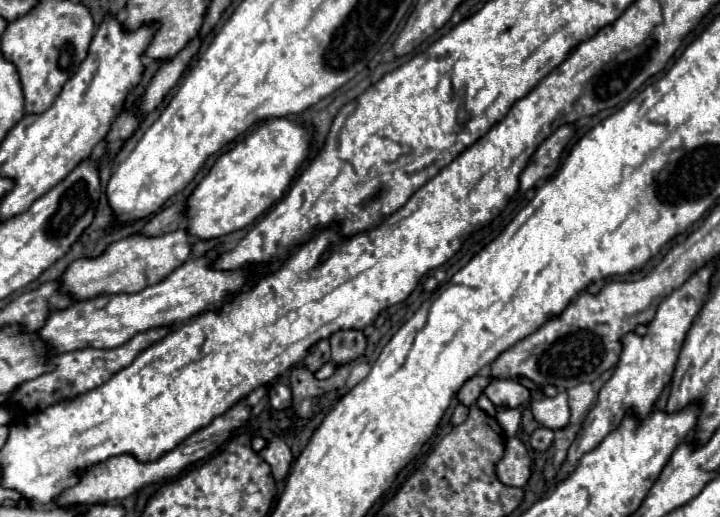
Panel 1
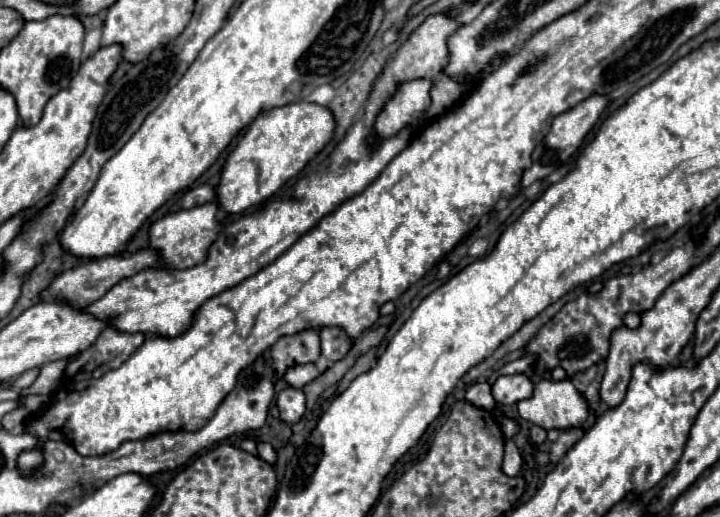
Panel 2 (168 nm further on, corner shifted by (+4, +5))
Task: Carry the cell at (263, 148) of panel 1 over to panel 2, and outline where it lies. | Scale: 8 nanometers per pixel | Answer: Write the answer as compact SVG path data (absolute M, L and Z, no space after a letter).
M304 100L258 114L224 164L216 188L220 208L230 214L240 214L268 200L332 140L334 126L334 114L326 106Z

